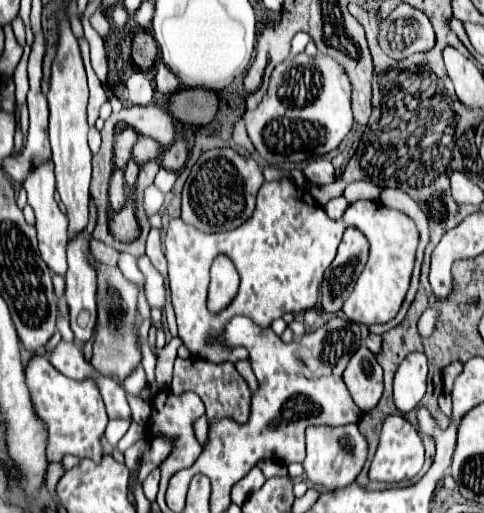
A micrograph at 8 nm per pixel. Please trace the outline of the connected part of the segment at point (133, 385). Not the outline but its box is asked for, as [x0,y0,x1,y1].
[124,364,146,394]

